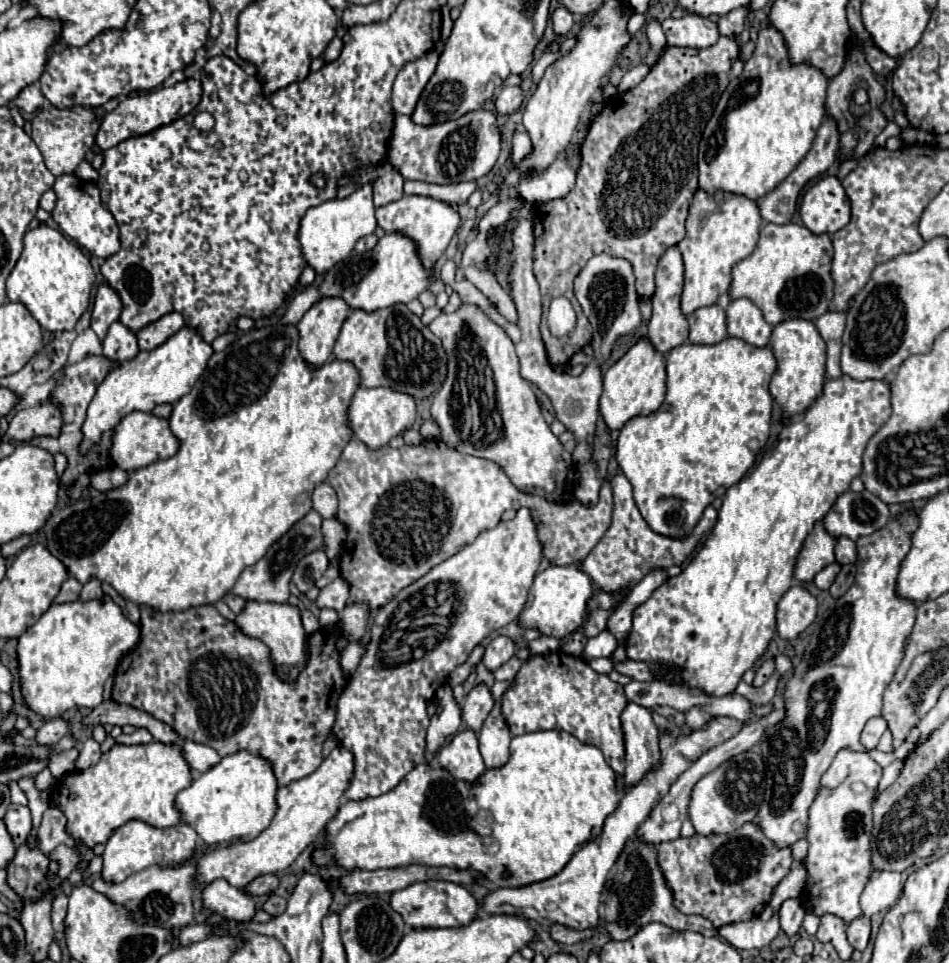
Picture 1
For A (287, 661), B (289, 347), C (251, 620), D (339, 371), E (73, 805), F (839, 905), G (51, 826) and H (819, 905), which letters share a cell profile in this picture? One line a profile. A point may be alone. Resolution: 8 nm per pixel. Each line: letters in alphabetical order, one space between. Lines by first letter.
A C
B D
E
F H
G

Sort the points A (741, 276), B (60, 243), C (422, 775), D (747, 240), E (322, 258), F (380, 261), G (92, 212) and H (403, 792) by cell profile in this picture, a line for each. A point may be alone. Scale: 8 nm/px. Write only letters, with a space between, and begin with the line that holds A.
A
B
C H
D
E
F
G

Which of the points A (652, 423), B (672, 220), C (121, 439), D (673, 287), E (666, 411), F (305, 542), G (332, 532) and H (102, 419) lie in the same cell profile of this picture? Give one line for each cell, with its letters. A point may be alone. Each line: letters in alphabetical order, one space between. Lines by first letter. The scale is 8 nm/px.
A E
B
C
D
F
G
H

